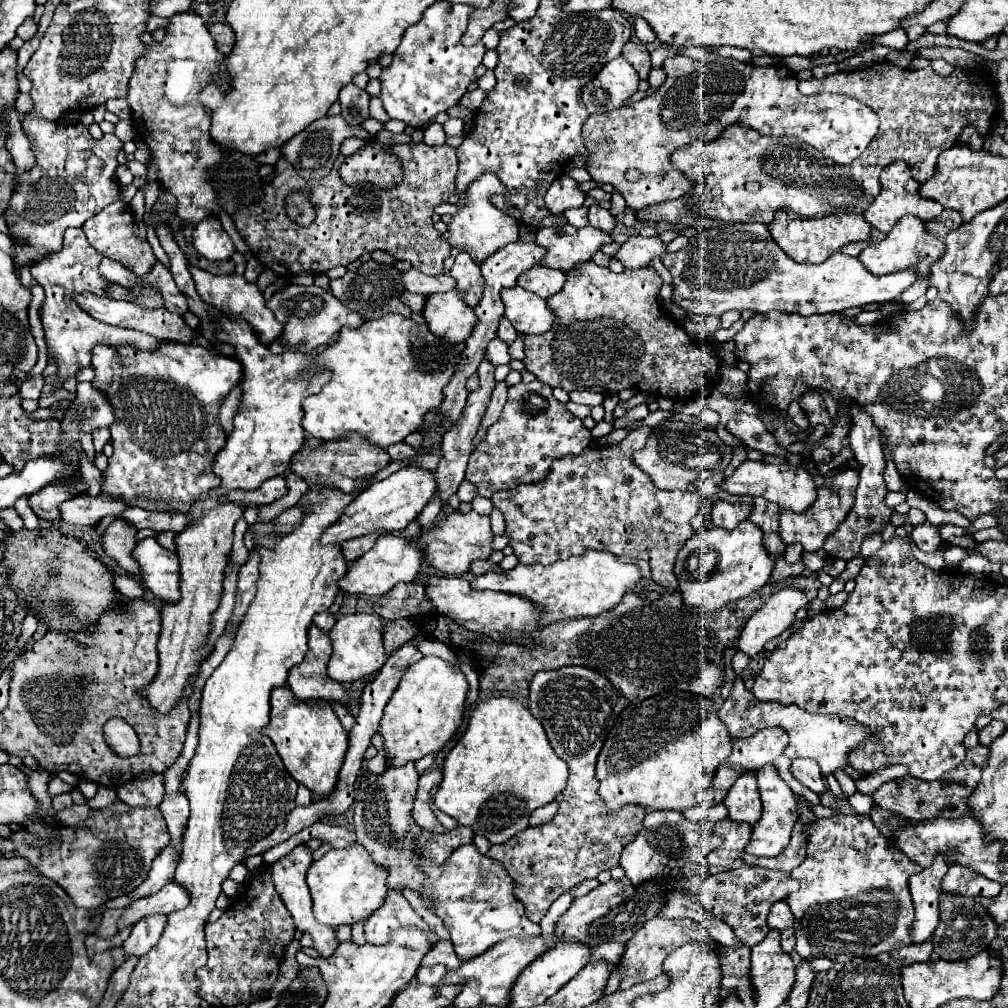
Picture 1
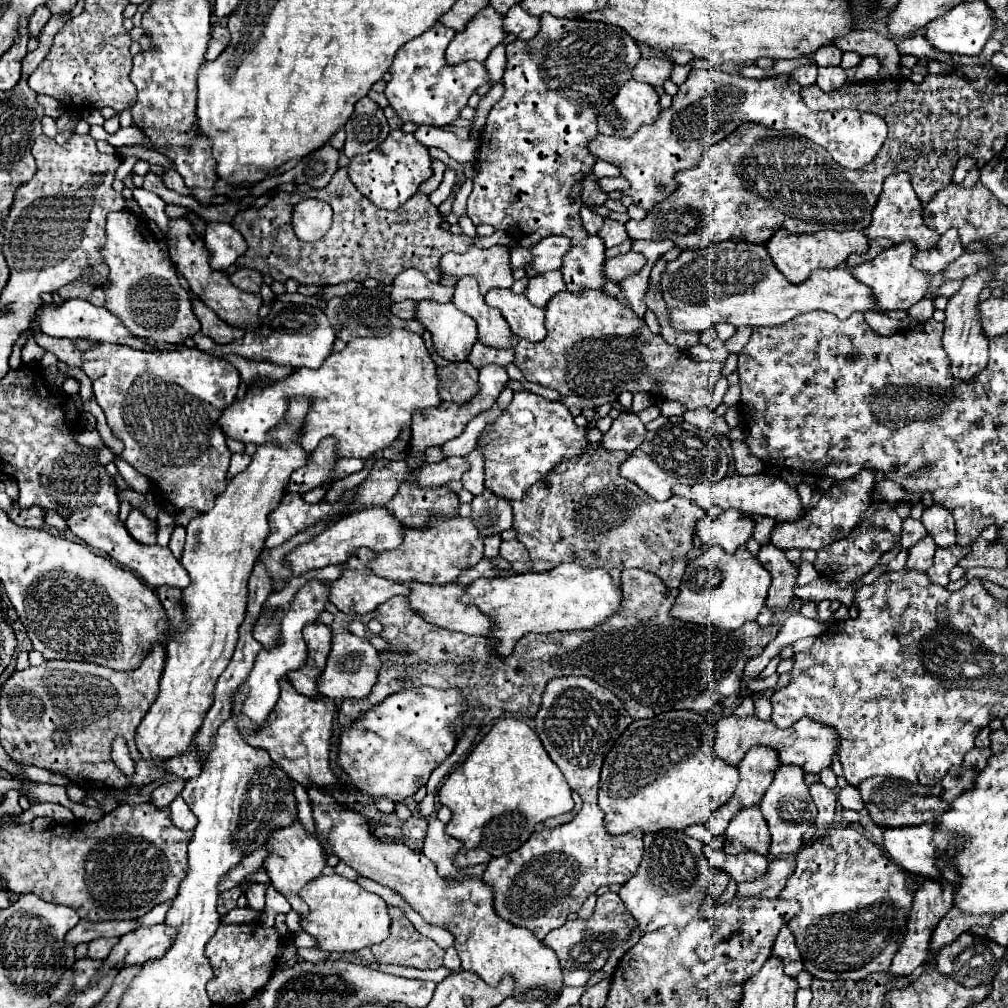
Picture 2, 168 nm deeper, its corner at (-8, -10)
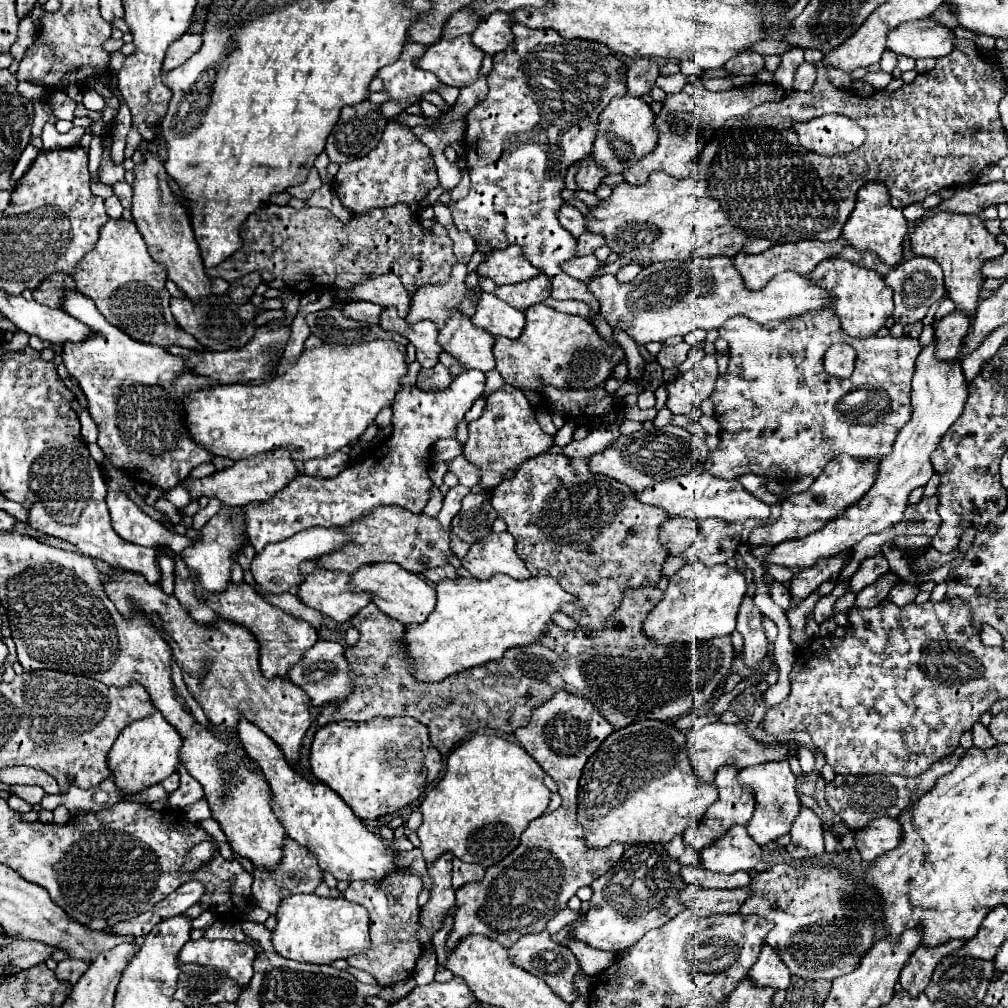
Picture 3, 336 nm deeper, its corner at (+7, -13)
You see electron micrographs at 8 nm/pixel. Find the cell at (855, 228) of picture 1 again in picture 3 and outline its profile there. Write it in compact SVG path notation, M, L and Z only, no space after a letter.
M838 238L834 242L820 242L820 240L804 240L804 242L794 242L794 244L778 244L772 246L760 254L740 254L734 258L734 266L740 272L744 286L750 290L762 288L772 276L780 274L780 272L798 272L800 276L806 276L808 272L812 272L812 268L816 268L816 264L820 264L820 260L826 258L834 258L842 248L844 248L844 240Z

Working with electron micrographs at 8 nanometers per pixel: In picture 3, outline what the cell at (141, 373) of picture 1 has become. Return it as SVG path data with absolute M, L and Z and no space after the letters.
M64 288L60 308L92 328L92 336L82 342L64 344L64 366L78 380L88 398L88 412L98 424L98 446L106 458L130 478L160 488L174 488L188 478L192 468L212 462L212 454L202 450L188 434L182 398L184 394L208 388L208 380L184 376L180 356L172 356L160 346L132 340L126 332L112 326L78 290Z

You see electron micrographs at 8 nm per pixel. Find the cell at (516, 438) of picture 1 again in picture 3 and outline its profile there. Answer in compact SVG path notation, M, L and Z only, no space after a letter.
M504 384L500 390L486 398L484 412L478 420L468 426L468 442L464 446L464 458L482 470L480 486L496 488L508 470L518 470L524 460L548 452L552 446L552 436L542 432L540 424L534 420L534 410L518 388Z

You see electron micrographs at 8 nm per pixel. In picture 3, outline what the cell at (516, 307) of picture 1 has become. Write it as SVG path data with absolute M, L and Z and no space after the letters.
M476 292L472 296L476 304L476 314L472 316L472 324L484 328L492 336L518 338L524 330L524 312L512 308L508 302L496 298L490 292Z

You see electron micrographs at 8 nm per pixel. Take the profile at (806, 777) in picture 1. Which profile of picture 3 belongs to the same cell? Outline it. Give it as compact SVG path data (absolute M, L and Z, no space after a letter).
M802 808L798 818L794 820L790 830L790 842L786 844L786 852L794 860L824 856L822 820L810 808Z

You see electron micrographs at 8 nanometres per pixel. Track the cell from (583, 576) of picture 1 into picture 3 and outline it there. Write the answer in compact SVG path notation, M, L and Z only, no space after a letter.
M494 574L488 580L476 578L456 578L456 580L440 580L436 584L438 604L434 612L422 624L408 624L404 628L404 646L406 656L412 660L414 678L424 682L442 682L446 676L482 666L490 660L500 660L504 652L518 644L530 644L542 636L542 630L550 622L554 612L560 612L560 604L572 602L572 594L568 594L554 578L548 574L540 574L538 578L514 580L504 574Z

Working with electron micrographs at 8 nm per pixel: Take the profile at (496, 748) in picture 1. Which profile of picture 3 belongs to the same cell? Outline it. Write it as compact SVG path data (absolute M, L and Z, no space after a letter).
M476 734L468 742L462 742L450 752L442 780L420 804L422 824L416 834L420 838L424 860L430 864L444 852L452 852L458 860L474 862L482 868L490 868L504 860L520 844L520 834L526 830L526 826L534 818L542 816L550 804L550 790L544 786L542 778L544 770L524 748L520 748L520 744L486 734Z

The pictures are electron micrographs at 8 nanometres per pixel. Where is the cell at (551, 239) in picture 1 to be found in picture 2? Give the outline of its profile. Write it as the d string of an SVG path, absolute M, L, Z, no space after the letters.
M545 237L543 241L539 241L537 245L531 247L533 259L531 259L531 269L527 269L527 277L535 277L547 271L555 271L561 269L563 263L563 255L573 247L569 237Z

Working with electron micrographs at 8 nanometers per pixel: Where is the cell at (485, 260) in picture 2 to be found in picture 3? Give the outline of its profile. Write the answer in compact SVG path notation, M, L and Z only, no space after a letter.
M456 264L452 268L452 276L448 284L434 284L434 286L420 288L412 296L410 312L406 316L408 324L416 324L420 320L432 320L440 330L444 328L450 312L454 310L472 318L476 306L468 298L472 292L464 284L466 276L468 276L466 264Z

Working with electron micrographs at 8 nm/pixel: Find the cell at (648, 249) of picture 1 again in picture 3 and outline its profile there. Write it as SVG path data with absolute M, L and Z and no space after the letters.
M582 256L582 258L572 258L572 260L566 260L564 264L560 264L560 268L564 272L568 272L568 276L576 278L576 280L586 280L594 274L594 270L598 268L598 260L596 256Z

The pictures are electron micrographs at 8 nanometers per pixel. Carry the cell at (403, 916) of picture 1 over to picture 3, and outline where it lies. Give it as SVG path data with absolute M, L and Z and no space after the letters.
M394 872L394 876L384 876L382 880L362 880L352 882L344 890L344 898L350 902L362 904L370 914L370 950L362 956L348 958L348 964L360 970L366 970L376 978L380 986L392 986L410 978L416 960L422 954L422 946L418 942L418 926L420 926L420 906L418 896L422 891L422 882L418 876Z

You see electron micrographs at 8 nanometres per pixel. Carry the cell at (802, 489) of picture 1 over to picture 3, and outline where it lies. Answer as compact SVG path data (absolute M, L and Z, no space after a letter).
M690 472L672 480L658 482L642 492L634 492L636 500L648 506L662 508L670 518L722 518L728 522L746 522L750 518L766 520L770 516L770 506L754 498L738 480L722 480L708 472Z

